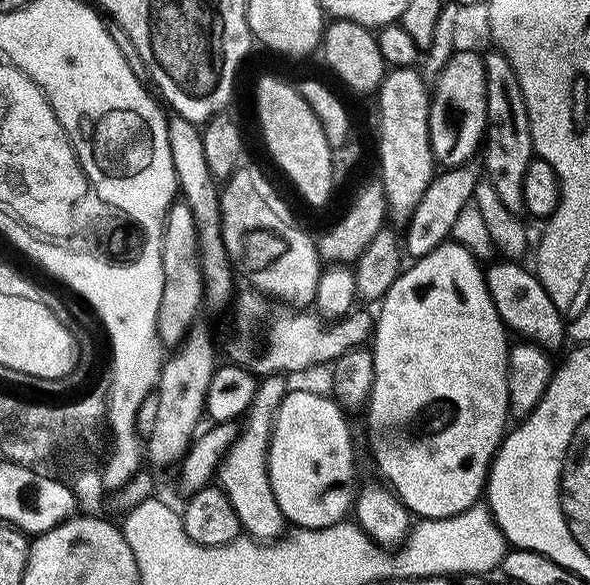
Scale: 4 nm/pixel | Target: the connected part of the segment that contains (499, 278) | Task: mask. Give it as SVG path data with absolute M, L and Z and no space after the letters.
M507 259L497 260L489 264L486 269L488 290L496 304L496 310L500 312L505 326L513 334L516 333L521 342L529 345L537 345L539 349L553 351L560 349L566 342L566 326L564 317L554 307L554 299L546 291L546 287L540 282L539 276L528 269L523 269L523 264Z

